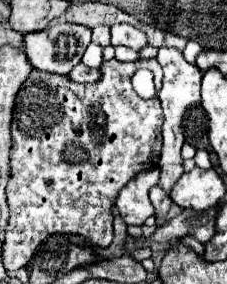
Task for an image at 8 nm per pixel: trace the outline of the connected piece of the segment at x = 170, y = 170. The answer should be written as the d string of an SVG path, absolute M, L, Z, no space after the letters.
M160 47L158 49L158 55L160 55L160 65L162 65L162 71L164 71L164 85L158 93L160 101L162 101L162 109L164 109L164 147L162 147L162 157L160 157L160 181L158 181L158 187L162 187L162 191L170 193L174 183L180 179L180 175L184 173L182 171L182 157L180 157L180 147L184 143L184 133L182 133L182 119L184 119L184 113L190 105L196 105L200 101L200 81L202 81L202 71L198 69L198 65L194 63L188 63L182 55L182 51L178 51L176 47Z

